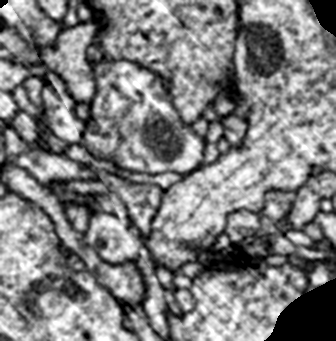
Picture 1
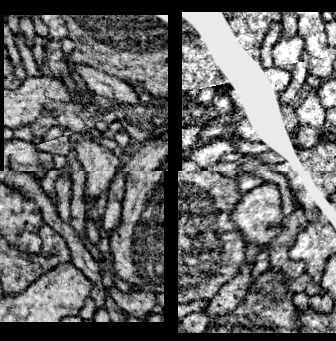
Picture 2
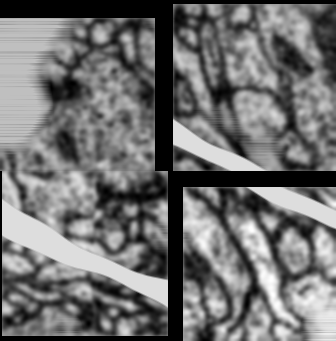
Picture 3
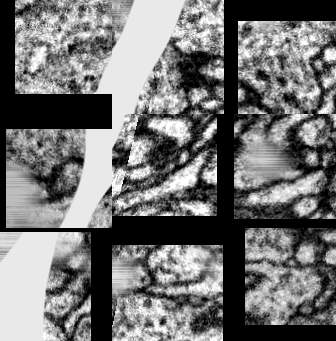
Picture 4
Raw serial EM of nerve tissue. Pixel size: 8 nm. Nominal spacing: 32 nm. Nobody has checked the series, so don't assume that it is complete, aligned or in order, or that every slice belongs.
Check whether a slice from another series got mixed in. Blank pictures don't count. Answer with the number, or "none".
2

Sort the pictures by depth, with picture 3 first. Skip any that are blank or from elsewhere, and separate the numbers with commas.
3, 4, 1

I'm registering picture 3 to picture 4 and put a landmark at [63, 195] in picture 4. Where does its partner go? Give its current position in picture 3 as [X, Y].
[211, 272]

